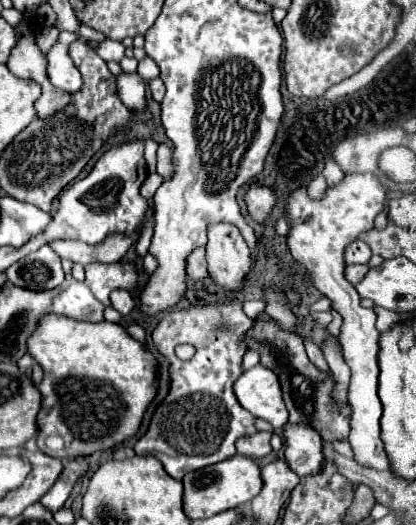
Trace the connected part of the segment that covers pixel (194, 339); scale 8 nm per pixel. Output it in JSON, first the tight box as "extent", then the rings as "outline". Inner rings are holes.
{"extent":[133,303,257,481],"outline":[[[241,303],[191,307],[171,311],[161,319],[153,331],[153,343],[171,363],[171,391],[157,407],[149,431],[133,447],[137,455],[157,457],[165,471],[181,481],[189,471],[235,455],[237,437],[257,431],[251,413],[239,405],[233,393],[233,379],[243,373],[241,359],[247,351],[243,339],[249,327],[251,319],[243,313]],[[181,343],[195,347],[195,355],[187,361],[175,355],[175,347]]]}

